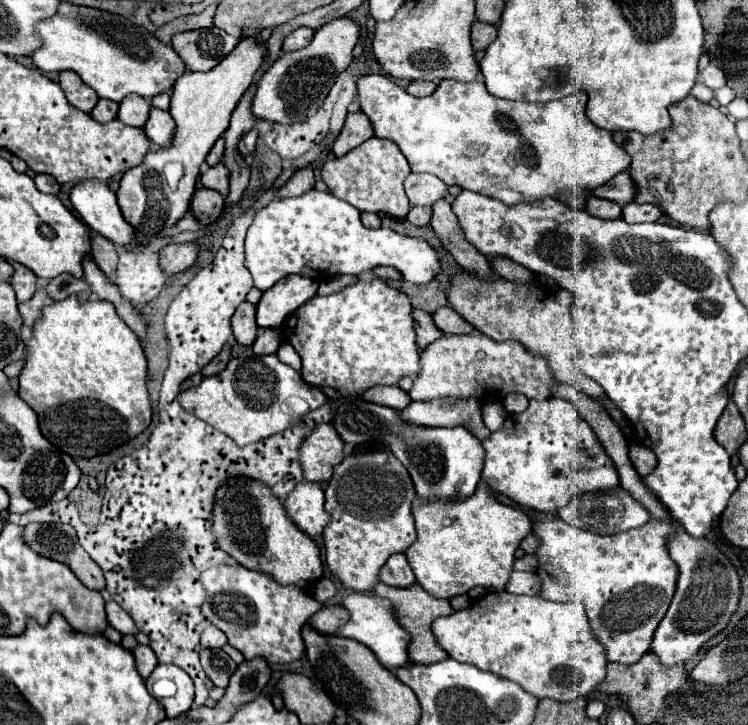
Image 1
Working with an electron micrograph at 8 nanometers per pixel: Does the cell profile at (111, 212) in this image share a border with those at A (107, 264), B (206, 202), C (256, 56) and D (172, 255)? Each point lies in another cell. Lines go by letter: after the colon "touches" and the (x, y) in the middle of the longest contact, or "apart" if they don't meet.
A: touches (106, 238)
B: apart
C: touches (124, 220)
D: apart

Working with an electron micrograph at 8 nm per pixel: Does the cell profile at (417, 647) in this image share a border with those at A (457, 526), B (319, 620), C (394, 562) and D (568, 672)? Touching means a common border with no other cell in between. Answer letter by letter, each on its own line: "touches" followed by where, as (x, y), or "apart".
A: touches (430, 594)
B: apart
C: touches (397, 586)
D: touches (434, 635)

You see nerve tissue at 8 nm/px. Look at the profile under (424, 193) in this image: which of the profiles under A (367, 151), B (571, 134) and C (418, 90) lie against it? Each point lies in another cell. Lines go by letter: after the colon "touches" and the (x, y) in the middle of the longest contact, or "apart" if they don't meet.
A: touches (404, 190)
B: touches (431, 174)
C: apart

